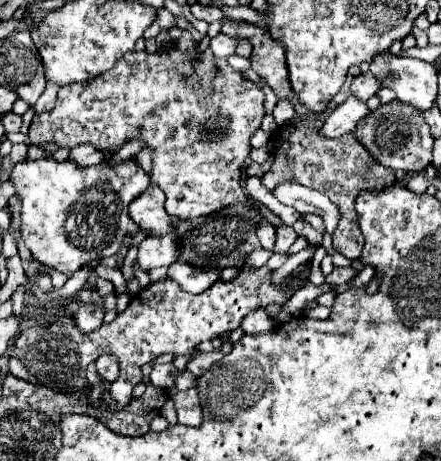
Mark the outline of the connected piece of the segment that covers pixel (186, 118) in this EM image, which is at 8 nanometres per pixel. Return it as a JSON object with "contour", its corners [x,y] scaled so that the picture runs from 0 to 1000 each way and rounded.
{"contour":[[[415,65],[410,82],[388,91],[383,104],[370,104],[370,108],[356,108],[356,113],[293,113],[283,117],[283,126],[274,126],[274,134],[265,134],[265,143],[238,161],[224,161],[220,169],[211,169],[211,178],[197,178],[197,182],[156,182],[156,187],[143,187],[134,195],[134,213],[129,213],[129,226],[120,239],[111,243],[98,243],[88,252],[75,256],[70,265],[70,278],[66,278],[66,304],[70,312],[125,312],[129,321],[170,321],[179,312],[211,312],[220,325],[261,325],[261,321],[274,321],[283,308],[302,304],[302,299],[320,299],[329,308],[329,317],[342,325],[347,334],[347,386],[351,386],[351,399],[374,416],[379,425],[379,438],[388,451],[374,451],[388,469],[406,469],[406,473],[438,473],[438,469],[460,469],[460,464],[478,464],[488,456],[501,456],[519,443],[533,443],[533,438],[556,438],[560,425],[546,408],[546,386],[551,386],[551,369],[556,369],[556,356],[565,347],[565,334],[569,334],[569,295],[592,278],[592,265],[601,256],[601,234],[596,234],[596,217],[601,217],[601,204],[596,195],[560,174],[546,156],[528,152],[515,134],[506,130],[492,130],[492,121],[469,104],[469,108],[451,108],[451,91],[438,87],[433,69],[429,65]]]}

